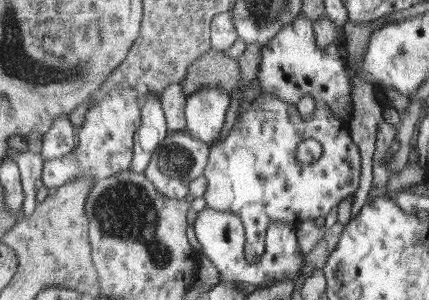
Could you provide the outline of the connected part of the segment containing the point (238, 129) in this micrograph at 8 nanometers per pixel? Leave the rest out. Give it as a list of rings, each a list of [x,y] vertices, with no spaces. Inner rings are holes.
[[[261,92],[240,114],[228,136],[210,147],[209,162],[204,174],[208,179],[204,199],[209,208],[232,212],[243,221],[247,232],[245,256],[252,263],[260,261],[264,255],[268,229],[275,223],[285,223],[299,228],[306,220],[315,221],[318,216],[326,216],[334,204],[338,204],[344,196],[356,190],[358,172],[360,158],[356,145],[350,142],[348,132],[342,130],[342,120],[324,102],[316,104],[312,116],[302,119],[296,104],[288,104],[268,92]],[[306,139],[316,139],[322,146],[322,154],[318,160],[308,165],[298,161],[296,157],[298,146]]]

